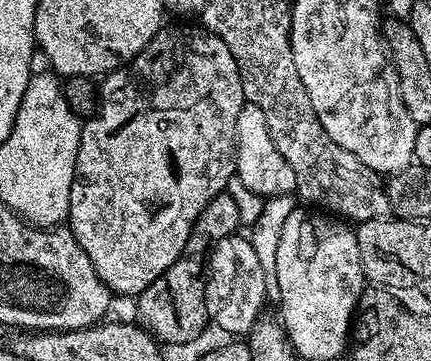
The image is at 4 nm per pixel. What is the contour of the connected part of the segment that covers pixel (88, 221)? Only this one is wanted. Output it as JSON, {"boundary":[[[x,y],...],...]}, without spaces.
{"boundary":[[[163,26],[154,36],[153,42],[138,56],[137,60],[131,60],[129,64],[122,65],[114,72],[107,72],[100,84],[100,99],[98,100],[97,112],[89,117],[82,125],[82,133],[80,134],[80,146],[76,154],[76,170],[74,171],[74,181],[72,182],[72,194],[70,195],[70,215],[68,217],[68,227],[71,234],[76,238],[76,242],[80,242],[80,246],[84,250],[84,254],[88,254],[88,258],[92,262],[92,266],[96,270],[96,274],[106,283],[106,287],[111,293],[122,296],[137,297],[138,293],[143,292],[152,282],[156,282],[156,278],[160,278],[160,274],[164,274],[164,270],[168,270],[168,266],[172,266],[172,262],[176,262],[176,258],[182,256],[184,246],[188,242],[188,234],[192,234],[192,226],[196,222],[196,218],[200,214],[200,210],[204,210],[204,206],[208,206],[208,202],[212,202],[212,198],[216,198],[216,194],[227,191],[229,180],[233,181],[236,176],[236,165],[238,162],[238,119],[240,118],[240,110],[248,103],[244,94],[244,86],[240,82],[240,70],[236,66],[236,58],[232,58],[232,50],[228,50],[228,46],[224,46],[224,42],[215,32],[206,31],[205,27],[198,28],[170,28]]]}

